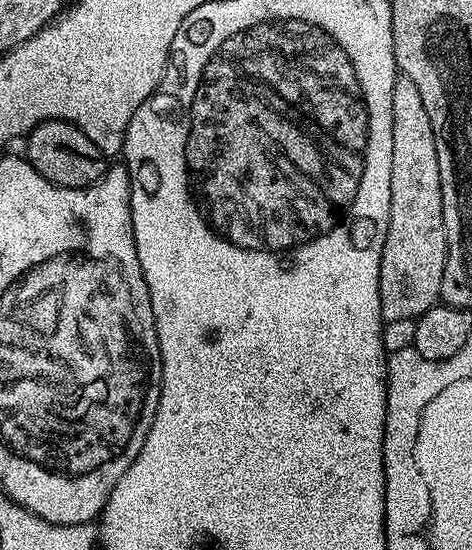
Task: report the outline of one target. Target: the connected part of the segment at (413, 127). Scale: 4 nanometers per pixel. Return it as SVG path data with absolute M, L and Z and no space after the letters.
M399 76L391 92L393 143L391 144L391 216L379 264L379 300L385 322L416 319L438 305L443 284L443 264L447 256L447 240L443 228L443 192L439 184L439 152L435 152L435 132L431 132L431 116L419 97L419 88L407 77Z

